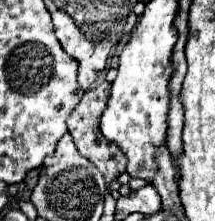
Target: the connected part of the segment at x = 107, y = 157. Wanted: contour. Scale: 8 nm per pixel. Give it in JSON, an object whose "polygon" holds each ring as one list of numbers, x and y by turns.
{"polygon":[[107,80,97,84,97,86,93,86,91,90,87,90,83,94,81,102,77,104,77,108,67,118,67,128,69,128,69,134,71,134,77,150,99,168,99,172,103,174,107,186,111,186,111,182,117,180,127,168,127,156,123,154,123,150,117,144,113,144,111,140,105,140,105,136,99,132,99,120,101,120,103,108,107,106,109,92,111,92,111,82,107,82]]}

